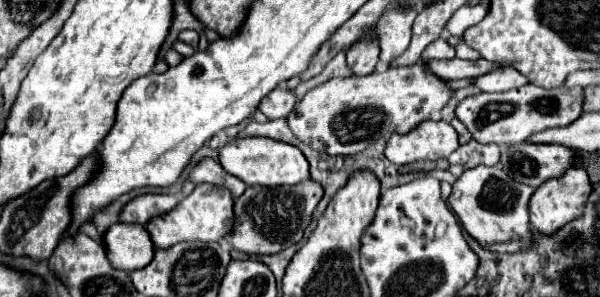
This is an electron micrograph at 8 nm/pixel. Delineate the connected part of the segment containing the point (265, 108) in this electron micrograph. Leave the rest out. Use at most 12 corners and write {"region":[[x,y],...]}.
{"region":[[274,89],[260,103],[268,119],[286,117],[298,99],[290,89]]}

